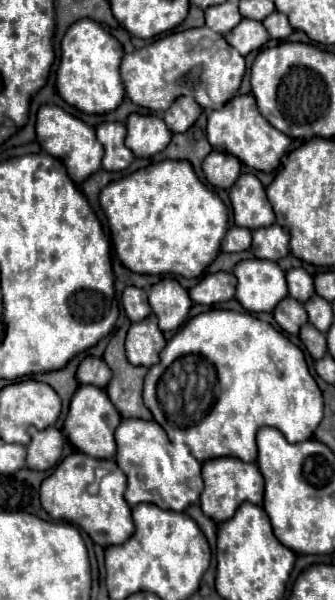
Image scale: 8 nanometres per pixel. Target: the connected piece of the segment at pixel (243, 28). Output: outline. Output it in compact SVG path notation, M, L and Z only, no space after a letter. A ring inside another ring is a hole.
M244 18L232 32L226 34L228 44L232 44L242 56L246 56L252 50L260 50L268 40L270 34L258 20Z

